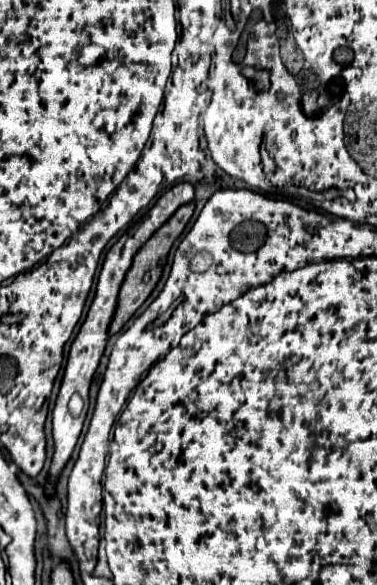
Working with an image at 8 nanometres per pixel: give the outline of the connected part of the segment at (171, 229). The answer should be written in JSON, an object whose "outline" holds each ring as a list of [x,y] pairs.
{"outline":[[[189,202],[187,206],[181,206],[181,208],[161,226],[161,230],[155,234],[155,238],[149,238],[149,240],[147,240],[147,246],[143,246],[143,248],[139,250],[139,254],[135,254],[133,264],[131,264],[131,268],[129,268],[129,272],[127,272],[123,284],[121,284],[121,290],[119,290],[119,304],[117,304],[113,322],[111,322],[111,326],[109,326],[109,336],[111,336],[111,334],[117,334],[117,332],[123,328],[123,324],[139,310],[139,306],[141,306],[141,304],[149,298],[149,294],[153,292],[155,284],[157,284],[159,278],[161,278],[163,266],[165,266],[165,262],[167,262],[167,254],[169,254],[173,242],[175,242],[175,240],[181,236],[181,232],[185,230],[187,222],[191,220],[193,208],[195,208],[193,202]]]}

